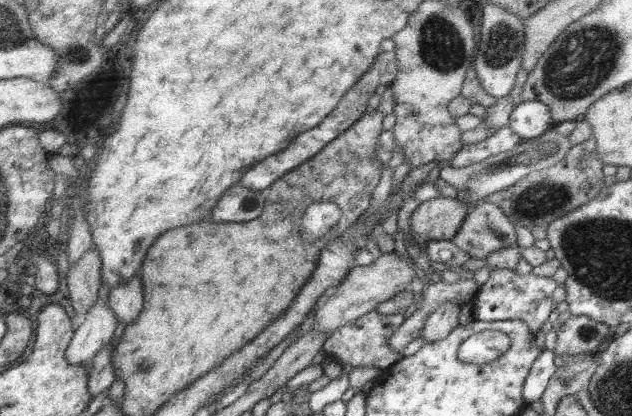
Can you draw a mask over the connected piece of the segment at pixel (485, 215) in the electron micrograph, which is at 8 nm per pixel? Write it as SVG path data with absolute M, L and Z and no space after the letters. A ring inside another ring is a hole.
M479 202L473 205L470 213L462 220L456 235L451 240L456 247L469 255L469 259L485 261L492 251L516 244L517 237L511 219L491 202Z

